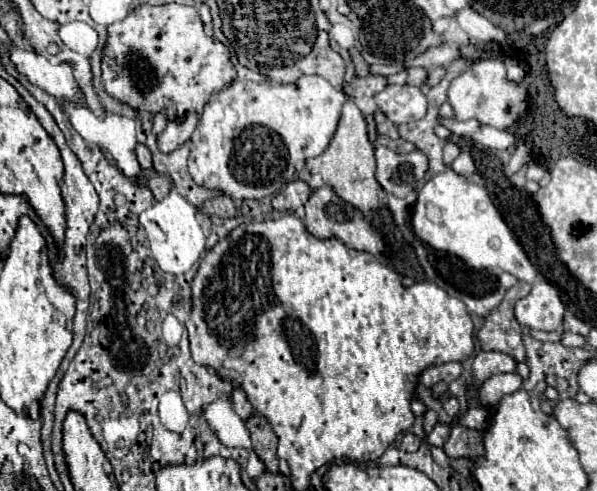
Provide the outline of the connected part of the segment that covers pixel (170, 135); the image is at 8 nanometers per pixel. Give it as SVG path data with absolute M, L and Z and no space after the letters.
M187 112L185 116L179 116L177 120L169 120L165 130L159 134L159 150L161 152L173 152L175 148L179 148L183 142L187 142L193 134L193 130L197 128L199 122L199 114L197 112Z

